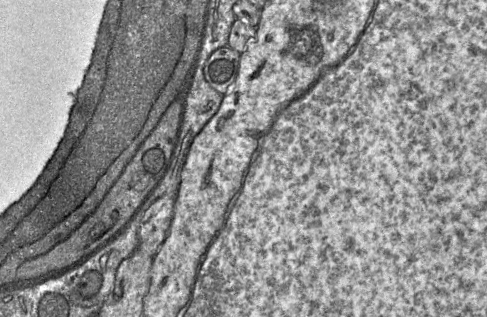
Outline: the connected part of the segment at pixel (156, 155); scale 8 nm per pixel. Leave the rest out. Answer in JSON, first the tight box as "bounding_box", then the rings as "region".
{"bounding_box":[16,94,185,277],"region":[[[180,94],[167,108],[158,124],[127,163],[119,178],[86,222],[70,237],[50,250],[24,262],[16,277],[30,277],[68,265],[113,239],[130,222],[145,199],[166,173],[178,139],[185,100]]]}

